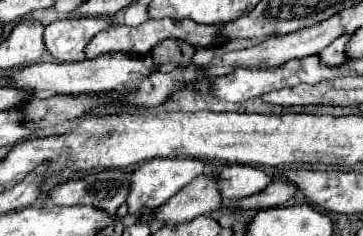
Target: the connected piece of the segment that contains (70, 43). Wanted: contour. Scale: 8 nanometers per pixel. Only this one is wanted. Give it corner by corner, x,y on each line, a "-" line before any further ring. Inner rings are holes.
62,19
54,21
44,31
44,43
48,53
58,61
82,61
84,47
98,31
110,27
110,19

